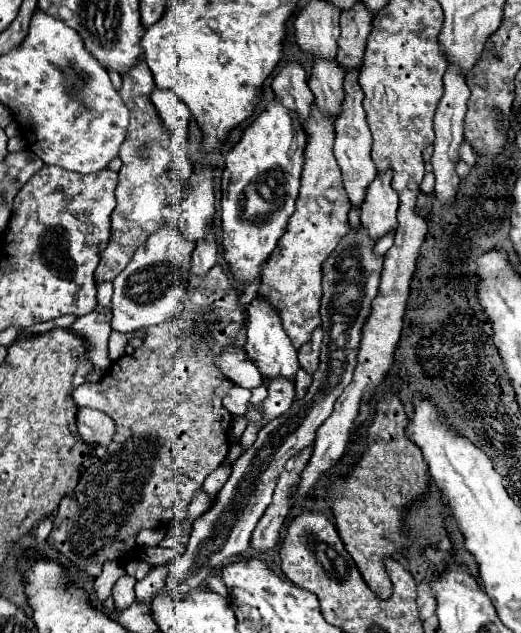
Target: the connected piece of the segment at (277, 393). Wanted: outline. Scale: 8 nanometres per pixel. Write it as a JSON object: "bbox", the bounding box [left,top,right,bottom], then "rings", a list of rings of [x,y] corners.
{"bbox":[246,377,296,425],"rings":[[[272,377],[272,381],[268,381],[268,399],[260,405],[262,411],[258,413],[256,409],[248,409],[246,419],[266,425],[274,417],[286,413],[294,399],[296,399],[294,381],[286,379],[286,377]]]}

